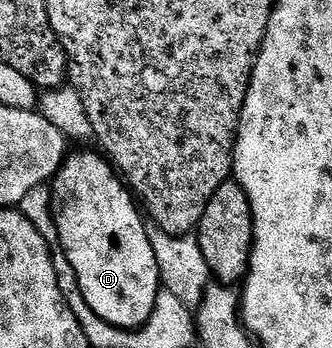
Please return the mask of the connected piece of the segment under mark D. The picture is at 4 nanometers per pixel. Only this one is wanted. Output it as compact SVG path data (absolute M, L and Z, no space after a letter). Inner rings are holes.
M70 152L66 156L65 164L51 182L53 218L59 231L59 243L63 251L67 251L67 263L71 263L75 271L87 307L91 307L99 319L115 327L138 329L151 319L155 299L162 290L159 263L148 239L146 218L134 194L117 169L100 152L97 153Z

